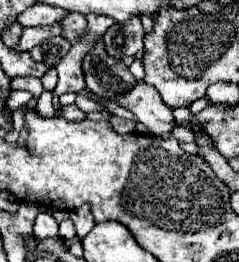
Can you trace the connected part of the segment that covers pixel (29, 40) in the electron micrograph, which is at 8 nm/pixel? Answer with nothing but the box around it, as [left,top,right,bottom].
[17,24,63,52]

